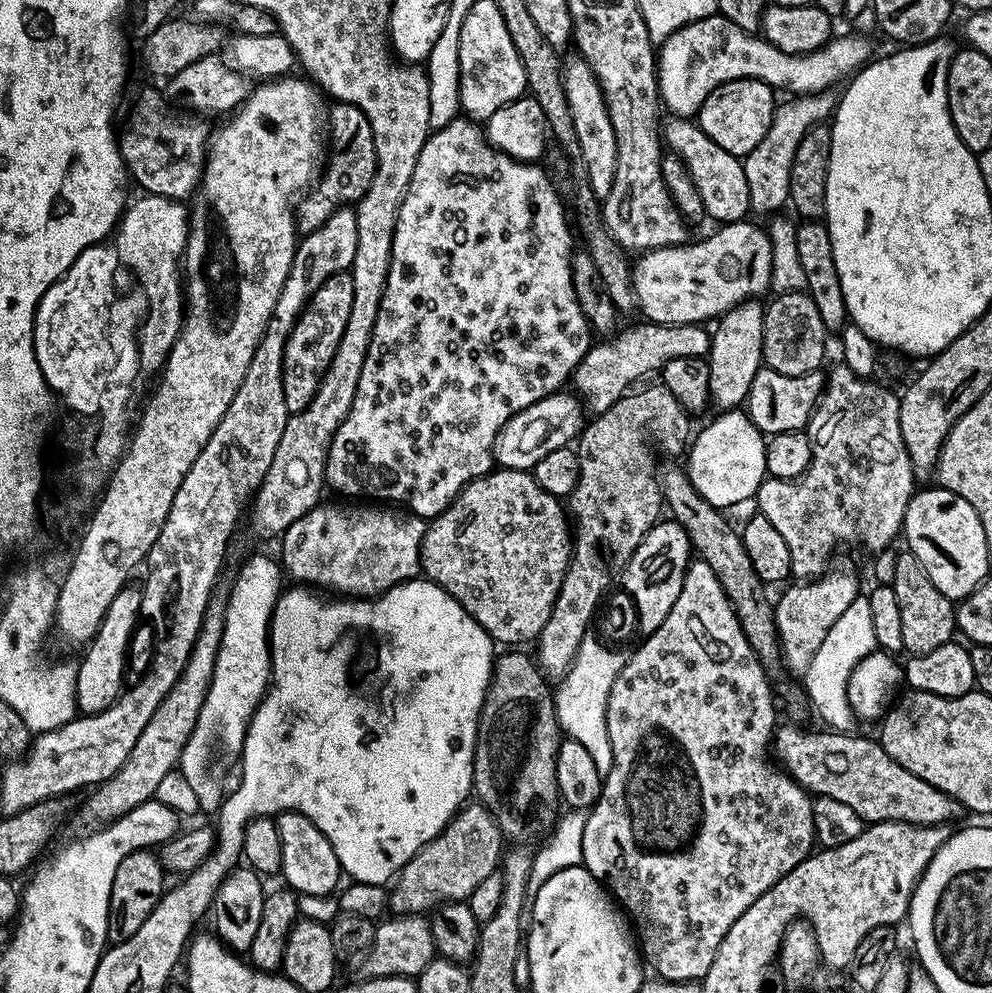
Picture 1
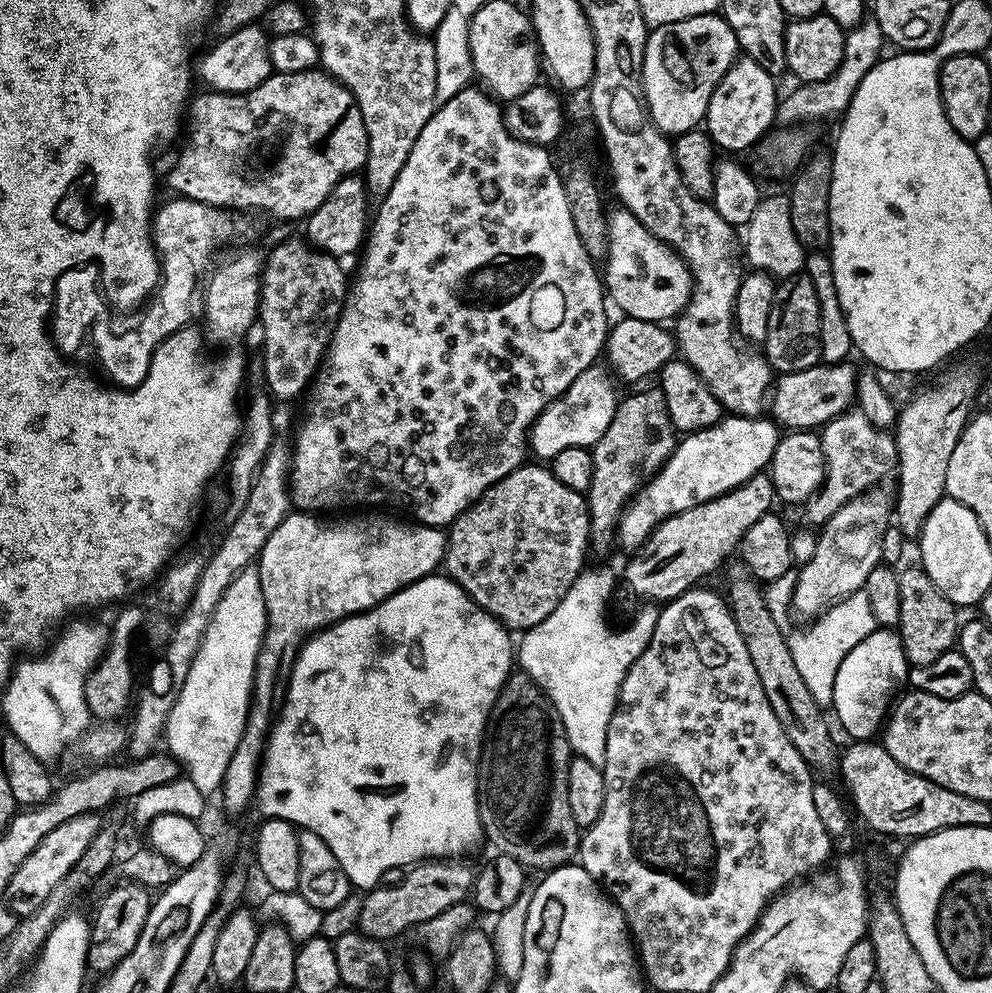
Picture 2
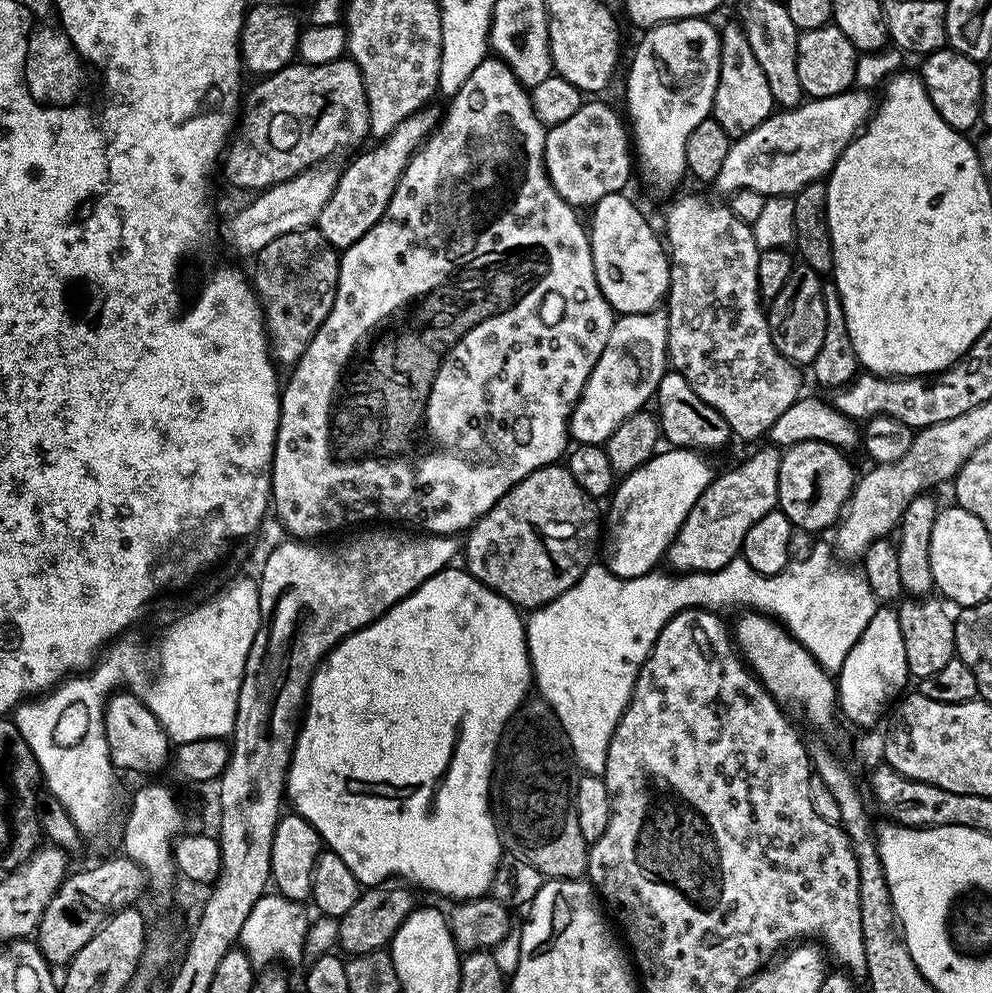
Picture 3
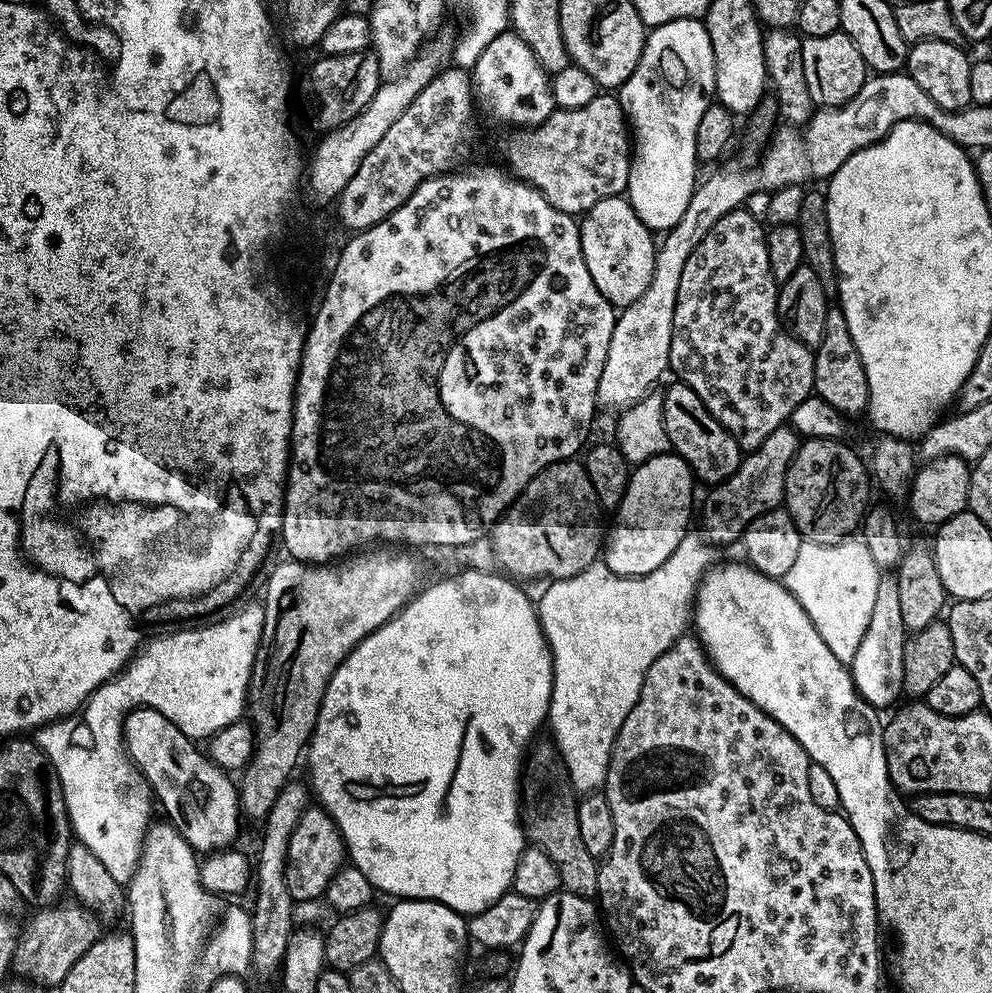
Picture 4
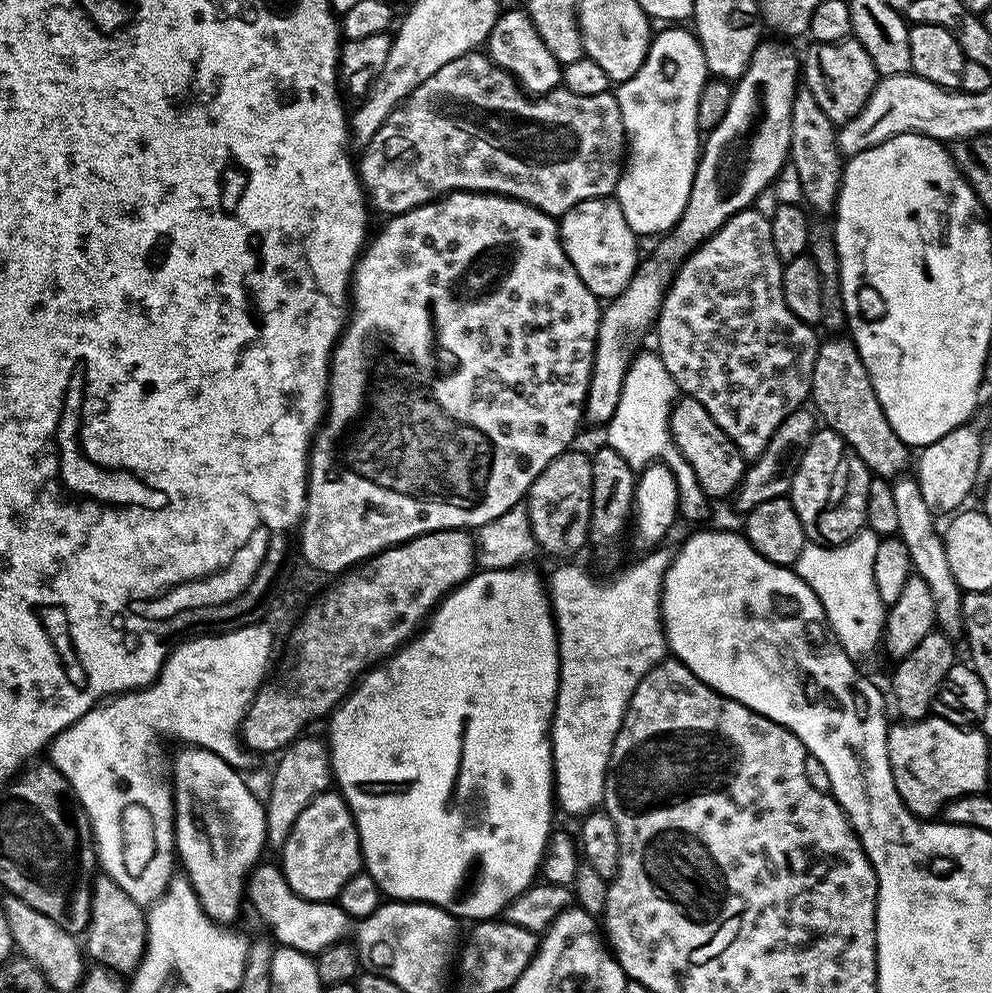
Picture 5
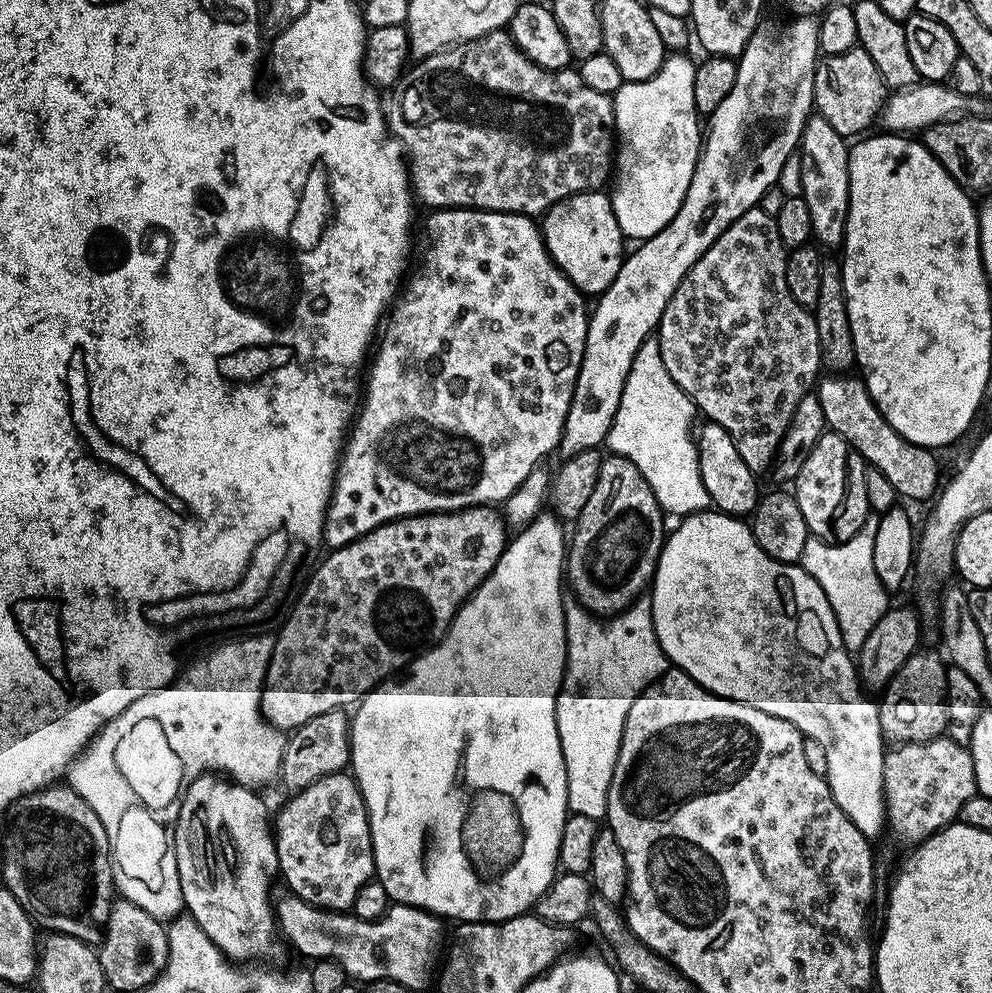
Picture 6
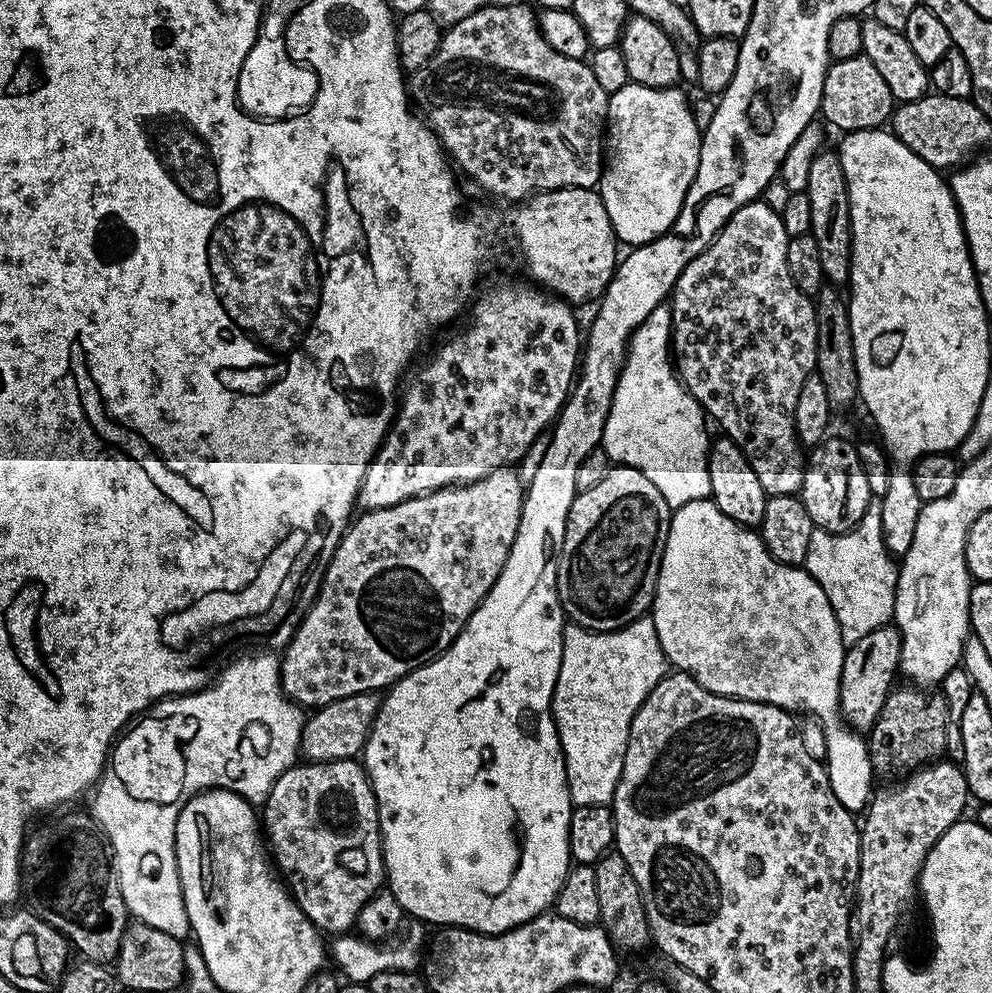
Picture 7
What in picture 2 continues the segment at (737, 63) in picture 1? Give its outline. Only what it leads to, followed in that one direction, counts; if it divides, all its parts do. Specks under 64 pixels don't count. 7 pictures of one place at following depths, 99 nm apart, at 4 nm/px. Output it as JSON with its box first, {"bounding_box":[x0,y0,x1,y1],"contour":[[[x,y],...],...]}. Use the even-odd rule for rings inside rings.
{"bounding_box":[642,12,737,138],"contour":[[[707,12],[653,27],[646,42],[642,83],[648,117],[656,129],[672,138],[693,131],[699,125],[696,123],[705,119],[710,94],[714,94],[718,82],[737,59],[734,30],[719,14]]]}

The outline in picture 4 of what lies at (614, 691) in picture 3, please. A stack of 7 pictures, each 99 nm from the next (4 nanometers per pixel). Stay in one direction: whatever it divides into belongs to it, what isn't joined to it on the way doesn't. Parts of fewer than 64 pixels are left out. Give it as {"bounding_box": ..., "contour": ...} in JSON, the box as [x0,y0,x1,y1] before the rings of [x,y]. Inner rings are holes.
{"bounding_box":[538,535,882,794],"contour":[[[691,535],[684,536],[678,550],[674,550],[674,554],[670,554],[670,558],[666,562],[662,562],[662,566],[658,566],[658,570],[650,570],[650,574],[645,576],[619,576],[610,571],[604,563],[597,562],[591,564],[586,570],[582,570],[582,574],[574,574],[574,578],[551,581],[545,587],[548,589],[540,596],[540,604],[538,600],[540,625],[548,640],[548,649],[552,651],[552,701],[548,707],[547,723],[552,724],[552,732],[556,735],[554,743],[560,750],[560,759],[564,761],[572,787],[577,793],[587,794],[603,789],[608,778],[608,763],[612,757],[612,747],[616,741],[616,735],[618,730],[622,730],[622,722],[626,722],[626,714],[630,714],[630,710],[634,710],[634,706],[638,702],[638,694],[644,685],[646,670],[650,670],[650,666],[654,666],[654,658],[658,658],[666,650],[670,650],[670,646],[677,638],[685,635],[687,628],[684,627],[687,624],[689,627],[690,617],[694,612],[696,590],[700,587],[704,573],[713,563],[711,552],[713,549],[707,543],[699,544],[698,541],[692,539]],[[849,538],[836,544],[801,543],[798,559],[790,566],[790,574],[782,577],[782,583],[794,598],[798,598],[810,622],[814,622],[818,634],[822,634],[822,642],[830,646],[834,658],[848,666],[854,654],[858,654],[866,626],[870,626],[881,578],[882,569],[874,562],[870,550],[866,550],[863,538]]]}

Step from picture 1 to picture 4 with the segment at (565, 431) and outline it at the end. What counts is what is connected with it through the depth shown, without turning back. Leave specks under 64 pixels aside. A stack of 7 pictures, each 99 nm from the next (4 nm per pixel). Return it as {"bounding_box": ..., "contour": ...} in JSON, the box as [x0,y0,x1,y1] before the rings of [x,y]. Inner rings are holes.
{"bounding_box":[596,240,693,410],"contour":[[[660,240],[656,250],[654,274],[650,278],[650,286],[635,302],[628,305],[616,317],[614,334],[610,338],[610,350],[606,354],[606,362],[602,370],[602,379],[598,382],[596,403],[601,409],[616,408],[623,410],[637,404],[642,397],[657,387],[663,372],[669,371],[668,355],[670,354],[670,338],[674,326],[674,306],[678,302],[678,282],[682,282],[682,270],[690,258],[693,241]],[[643,352],[645,380],[628,380],[632,376],[632,367]]]}

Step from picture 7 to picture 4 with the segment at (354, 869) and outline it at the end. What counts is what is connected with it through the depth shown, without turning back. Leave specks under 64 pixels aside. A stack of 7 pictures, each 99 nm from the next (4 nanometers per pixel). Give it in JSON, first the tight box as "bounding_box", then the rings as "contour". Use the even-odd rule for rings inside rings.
{"bounding_box":[284,806,345,901],"contour":[[[309,806],[302,814],[288,847],[288,869],[284,878],[288,882],[288,893],[292,895],[293,901],[323,897],[330,878],[334,878],[336,871],[345,867],[345,864],[344,839],[340,837],[332,815],[319,806]]]}

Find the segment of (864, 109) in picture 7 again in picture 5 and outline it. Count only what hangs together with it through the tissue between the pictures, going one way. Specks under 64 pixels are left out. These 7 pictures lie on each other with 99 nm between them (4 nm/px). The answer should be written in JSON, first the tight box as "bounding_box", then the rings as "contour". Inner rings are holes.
{"bounding_box":[802,38,878,126],"contour":[[[855,38],[829,44],[812,42],[809,45],[808,53],[802,56],[803,87],[808,88],[810,94],[814,94],[814,99],[818,102],[818,106],[822,106],[822,114],[826,114],[826,118],[830,118],[832,123],[837,126],[846,125],[860,113],[862,106],[866,106],[866,102],[874,90],[878,79],[874,70],[874,62],[870,62],[870,54],[866,54],[866,50]]]}

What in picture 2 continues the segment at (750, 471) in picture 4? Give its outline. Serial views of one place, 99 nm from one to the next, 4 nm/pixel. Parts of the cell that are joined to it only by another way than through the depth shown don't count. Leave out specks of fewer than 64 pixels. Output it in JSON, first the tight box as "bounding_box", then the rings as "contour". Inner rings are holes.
{"bounding_box":[624,474,774,602],"contour":[[[759,474],[750,478],[743,485],[729,492],[722,493],[720,496],[702,502],[685,512],[676,512],[672,516],[660,521],[656,529],[652,531],[647,542],[641,544],[636,556],[624,568],[624,576],[628,579],[628,584],[640,596],[645,596],[645,601],[667,602],[678,598],[688,589],[697,587],[720,563],[723,565],[729,559],[728,555],[735,553],[740,547],[740,540],[762,518],[774,504],[774,493],[772,491],[772,477],[768,474]]]}

